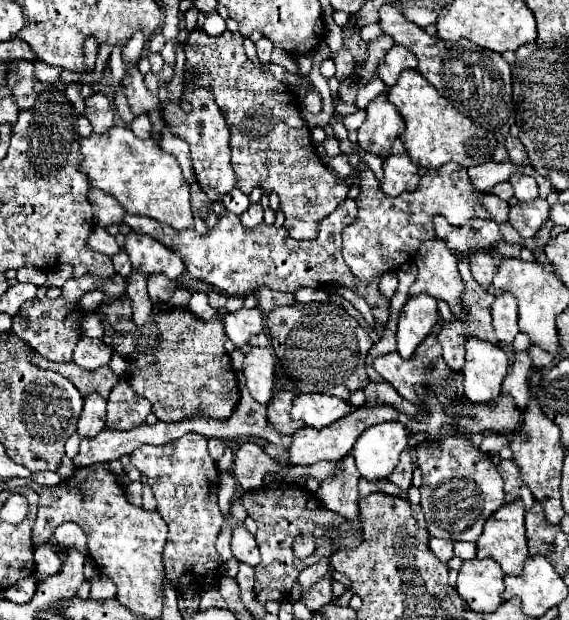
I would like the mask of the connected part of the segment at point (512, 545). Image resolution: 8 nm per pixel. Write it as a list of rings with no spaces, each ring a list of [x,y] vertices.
[[[520,499],[502,505],[484,525],[484,533],[476,541],[478,557],[492,557],[506,575],[520,573],[528,545],[524,535],[524,503]]]

